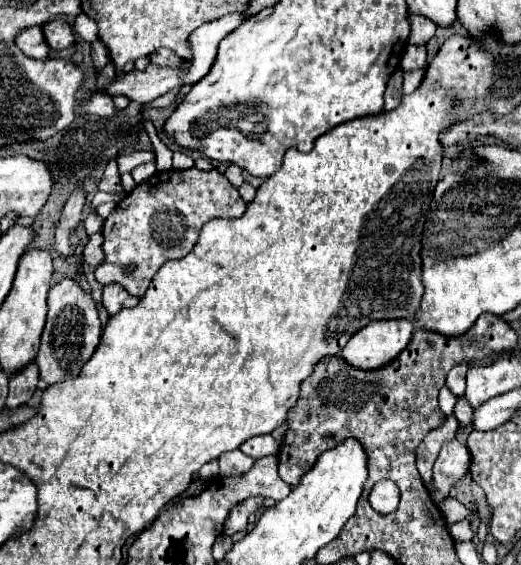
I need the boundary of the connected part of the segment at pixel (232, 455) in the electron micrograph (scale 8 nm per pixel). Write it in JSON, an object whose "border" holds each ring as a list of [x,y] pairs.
{"border":[[[231,450],[219,458],[219,468],[221,468],[223,476],[243,474],[243,472],[251,470],[253,464],[255,464],[255,460],[251,456],[245,456],[241,450]]]}

